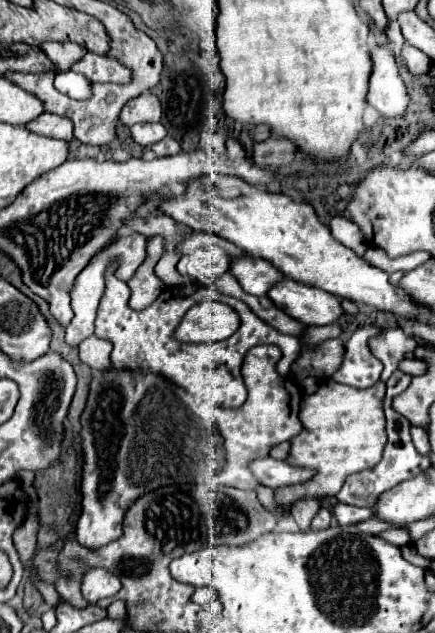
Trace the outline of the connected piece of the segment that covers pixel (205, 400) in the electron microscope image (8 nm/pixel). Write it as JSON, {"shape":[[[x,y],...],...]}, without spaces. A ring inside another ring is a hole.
{"shape":[[[112,263],[106,270],[106,292],[98,306],[96,316],[96,336],[108,338],[114,344],[112,350],[112,366],[114,368],[142,368],[152,370],[168,380],[172,380],[176,386],[182,386],[190,394],[195,394],[195,404],[198,406],[214,406],[213,398],[216,398],[218,406],[224,408],[238,408],[246,402],[246,388],[240,374],[242,360],[246,352],[258,344],[274,344],[282,351],[281,366],[277,367],[278,373],[283,377],[288,376],[292,362],[300,356],[300,340],[296,336],[282,334],[262,322],[258,316],[252,314],[252,310],[238,298],[220,294],[214,288],[208,286],[172,286],[164,288],[154,304],[150,304],[146,310],[132,310],[128,306],[130,288],[126,282],[118,280],[114,276],[117,263]],[[202,300],[218,300],[224,304],[230,304],[234,310],[238,310],[240,316],[240,328],[230,338],[222,342],[210,342],[210,344],[180,344],[172,338],[172,330],[176,328],[176,322],[186,314],[188,308]]]}

